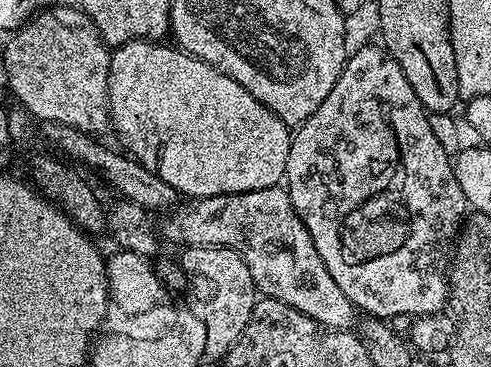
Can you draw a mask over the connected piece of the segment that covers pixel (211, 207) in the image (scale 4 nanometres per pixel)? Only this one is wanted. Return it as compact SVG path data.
M285 186L256 189L248 193L232 193L217 195L207 199L195 199L179 205L165 216L160 223L160 235L170 243L182 243L188 247L228 247L239 254L251 270L252 281L257 290L267 299L275 299L316 321L319 327L331 331L348 331L355 326L356 308L348 297L344 297L344 289L332 281L332 273L320 261L320 253L316 253L316 245L312 245L312 237L304 225L304 221L296 213L290 200L290 193Z

